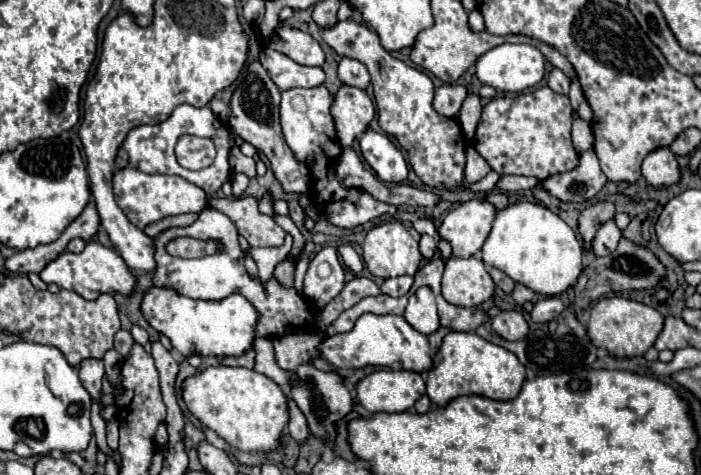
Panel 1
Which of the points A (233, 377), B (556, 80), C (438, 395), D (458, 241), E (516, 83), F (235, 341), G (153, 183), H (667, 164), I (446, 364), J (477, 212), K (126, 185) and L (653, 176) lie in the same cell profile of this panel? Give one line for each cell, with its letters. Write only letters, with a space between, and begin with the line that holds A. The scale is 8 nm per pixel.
A
B
C I
D J
E
F
G K
H L

